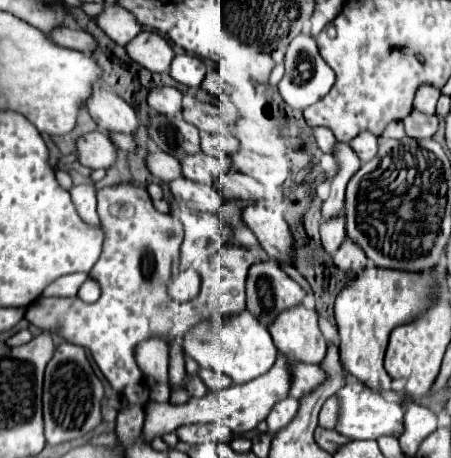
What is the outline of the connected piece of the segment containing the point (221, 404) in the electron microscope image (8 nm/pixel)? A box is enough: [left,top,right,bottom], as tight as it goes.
[144,356,294,442]

